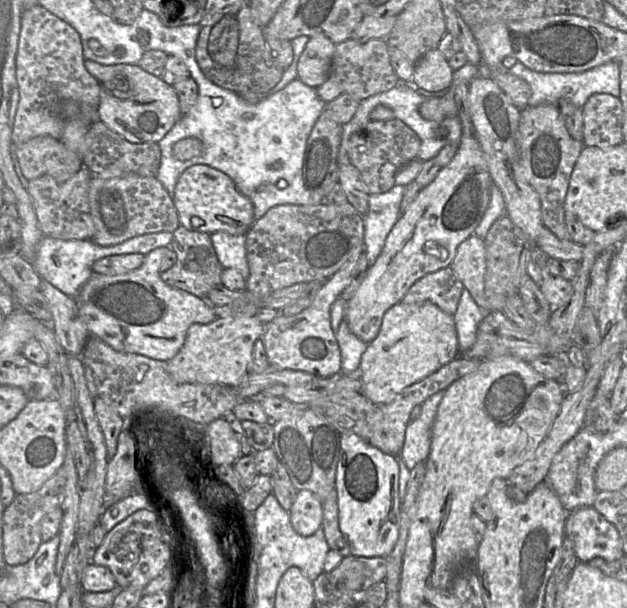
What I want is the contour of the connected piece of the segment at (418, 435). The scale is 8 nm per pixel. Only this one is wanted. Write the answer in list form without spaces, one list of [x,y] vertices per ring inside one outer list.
[[[441,390],[427,398],[421,404],[420,415],[407,425],[400,458],[410,471],[416,464],[425,461],[429,455],[431,428],[443,395],[444,390]]]

